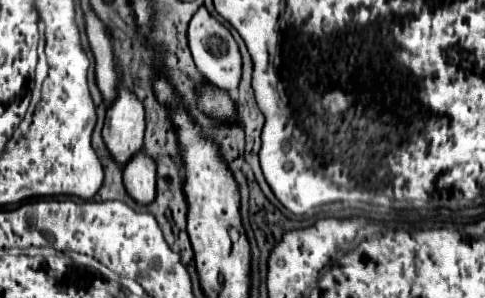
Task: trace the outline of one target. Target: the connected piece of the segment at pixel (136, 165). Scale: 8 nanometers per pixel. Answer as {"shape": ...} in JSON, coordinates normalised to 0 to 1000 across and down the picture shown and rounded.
{"shape":[[[287,507],[254,567],[254,621],[270,668],[307,688],[320,668],[320,540]]]}

